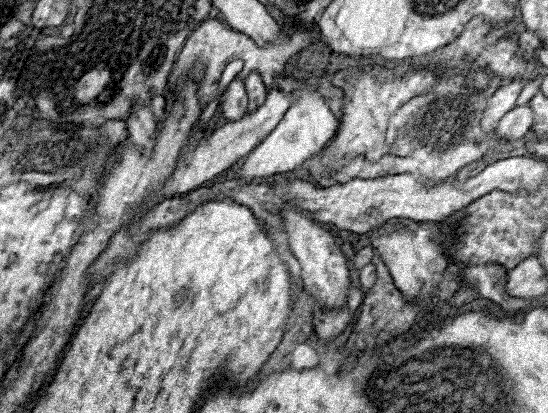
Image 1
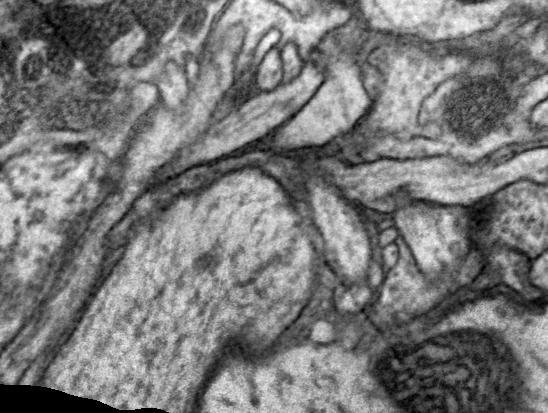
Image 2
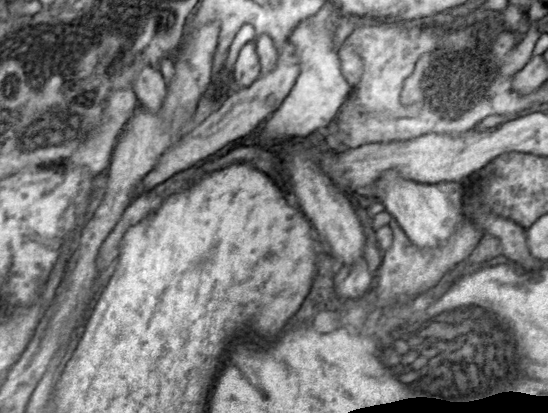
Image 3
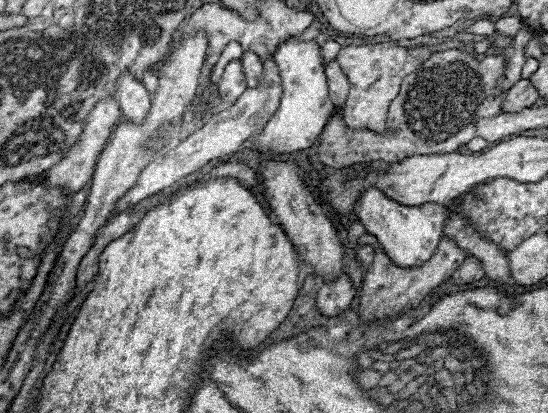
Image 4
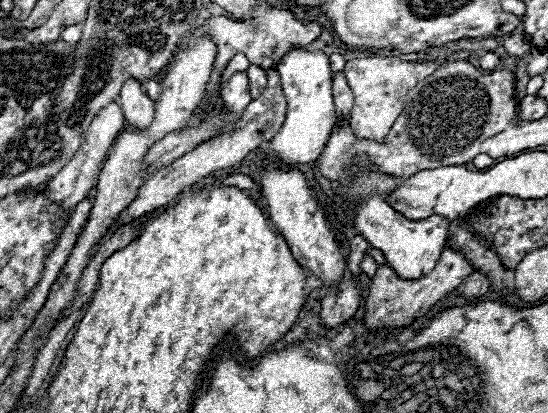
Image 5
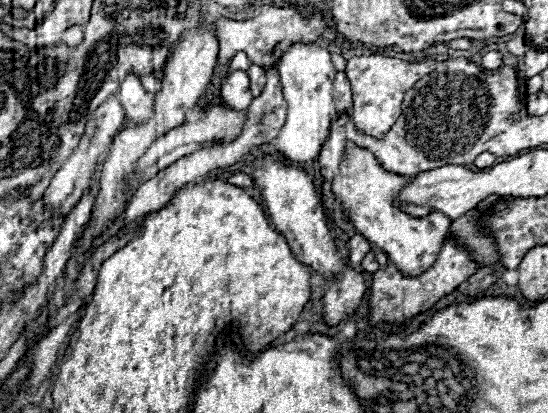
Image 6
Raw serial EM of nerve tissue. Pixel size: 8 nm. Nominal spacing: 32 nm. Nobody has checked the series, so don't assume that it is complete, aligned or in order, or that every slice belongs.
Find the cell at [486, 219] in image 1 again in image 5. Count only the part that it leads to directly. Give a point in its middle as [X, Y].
[514, 226]

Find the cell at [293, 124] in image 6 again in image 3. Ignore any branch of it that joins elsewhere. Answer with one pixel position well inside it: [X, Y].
[318, 95]

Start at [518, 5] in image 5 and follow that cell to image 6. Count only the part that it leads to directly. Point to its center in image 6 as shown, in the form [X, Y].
[512, 6]

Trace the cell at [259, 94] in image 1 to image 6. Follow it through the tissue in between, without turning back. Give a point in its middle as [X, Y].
[257, 74]

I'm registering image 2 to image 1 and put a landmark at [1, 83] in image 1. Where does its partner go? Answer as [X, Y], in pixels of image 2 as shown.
[37, 39]

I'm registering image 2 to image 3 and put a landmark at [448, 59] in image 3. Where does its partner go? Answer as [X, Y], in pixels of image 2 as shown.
[472, 83]

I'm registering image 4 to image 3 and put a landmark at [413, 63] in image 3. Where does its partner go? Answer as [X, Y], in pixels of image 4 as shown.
[397, 86]

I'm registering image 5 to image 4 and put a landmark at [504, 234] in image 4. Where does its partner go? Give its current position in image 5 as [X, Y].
[507, 251]

